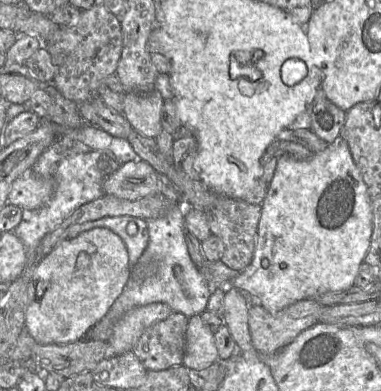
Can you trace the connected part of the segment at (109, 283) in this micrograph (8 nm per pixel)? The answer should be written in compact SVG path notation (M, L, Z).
M93 228L91 230L82 232L73 239L64 239L47 255L39 260L34 268L33 276L28 285L28 302L25 309L25 328L29 334L39 344L65 344L75 342L86 337L89 330L96 325L108 312L118 296L122 293L130 278L130 265L127 248L123 240L113 231L107 228Z

